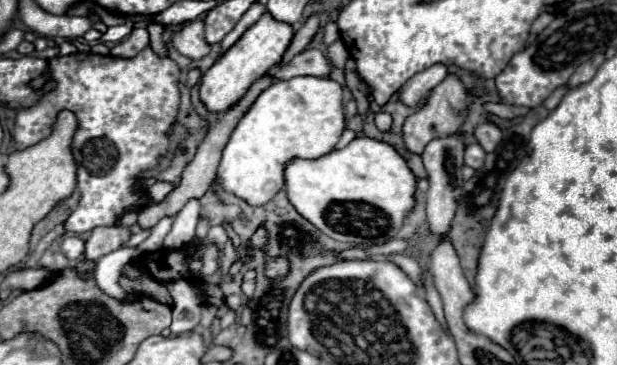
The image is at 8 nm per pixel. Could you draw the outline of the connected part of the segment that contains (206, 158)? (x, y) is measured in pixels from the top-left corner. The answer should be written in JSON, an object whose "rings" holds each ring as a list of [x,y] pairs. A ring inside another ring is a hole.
{"rings":[[[263,75],[261,79],[257,79],[257,81],[249,87],[249,91],[247,91],[233,107],[229,107],[225,113],[219,115],[217,123],[211,125],[211,129],[207,131],[205,139],[201,141],[195,159],[185,167],[185,171],[183,171],[183,175],[181,175],[181,183],[179,183],[179,185],[165,197],[165,201],[161,201],[159,205],[143,207],[143,209],[141,209],[139,221],[137,221],[141,229],[153,229],[163,217],[175,217],[187,201],[191,201],[191,199],[201,199],[201,197],[207,193],[207,189],[211,187],[211,183],[213,183],[213,179],[215,179],[215,175],[217,175],[217,167],[219,167],[219,161],[221,161],[221,153],[223,153],[223,149],[225,149],[225,145],[227,145],[227,141],[229,141],[229,135],[233,133],[233,129],[237,127],[237,123],[239,123],[239,119],[245,115],[245,111],[253,105],[253,101],[257,99],[257,95],[259,95],[263,89],[267,89],[271,83],[273,83],[273,79],[271,79],[269,75]]]}

